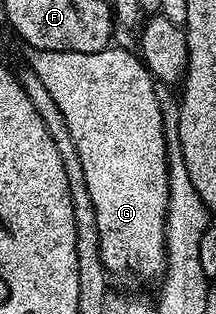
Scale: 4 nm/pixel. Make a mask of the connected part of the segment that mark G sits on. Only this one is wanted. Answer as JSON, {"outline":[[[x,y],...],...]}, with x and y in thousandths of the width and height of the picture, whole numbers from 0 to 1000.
{"outline":[[[509,143],[481,150],[472,162],[440,169],[329,169],[324,162],[176,162],[167,156],[130,166],[130,223],[199,258],[218,296],[236,296],[236,312],[255,318],[255,334],[273,334],[273,360],[292,360],[292,376],[310,385],[310,411],[329,411],[329,449],[347,449],[347,475],[366,475],[366,513],[384,513],[384,576],[403,576],[403,615],[421,615],[421,653],[440,653],[440,704],[458,704],[458,780],[468,783],[468,815],[491,866],[509,879],[546,876],[560,889],[727,889],[741,892],[764,869],[764,694],[773,691],[773,640],[782,637],[782,567],[773,538],[773,462],[764,459],[764,366],[745,357],[745,315],[727,306],[736,287],[685,220],[630,172],[574,162],[560,150]]]}

